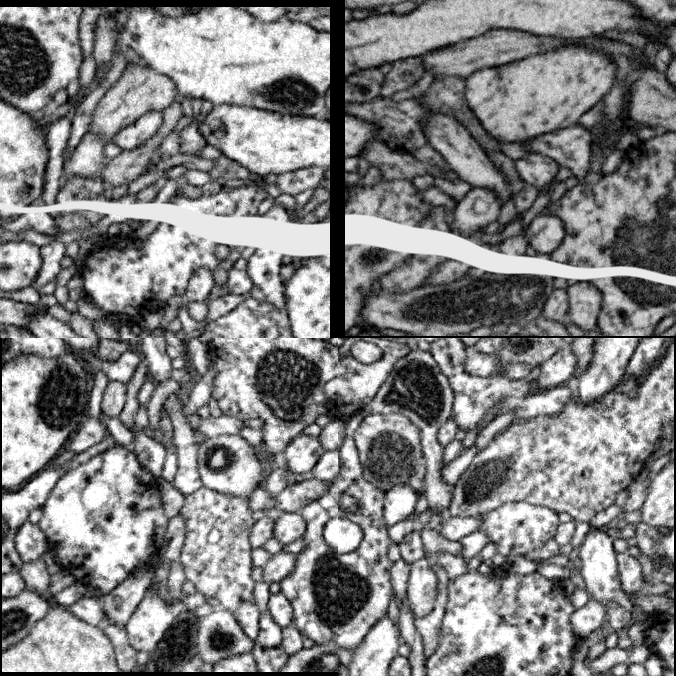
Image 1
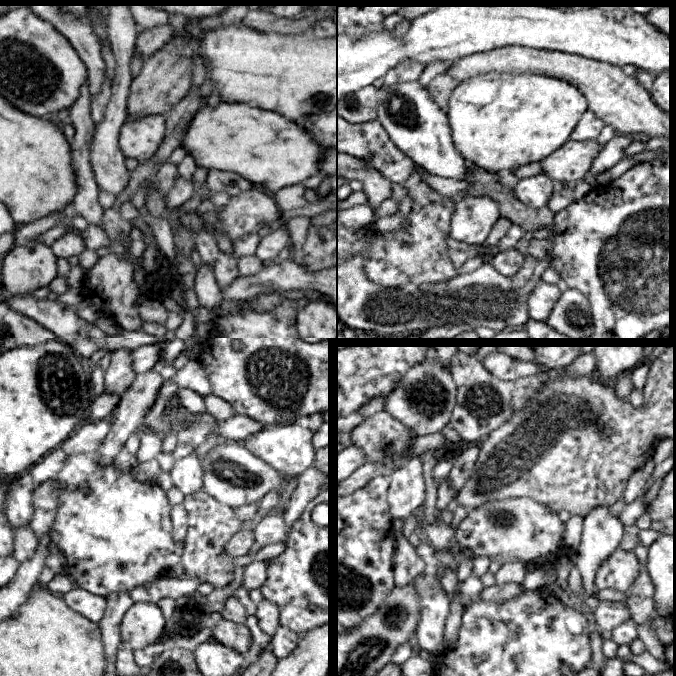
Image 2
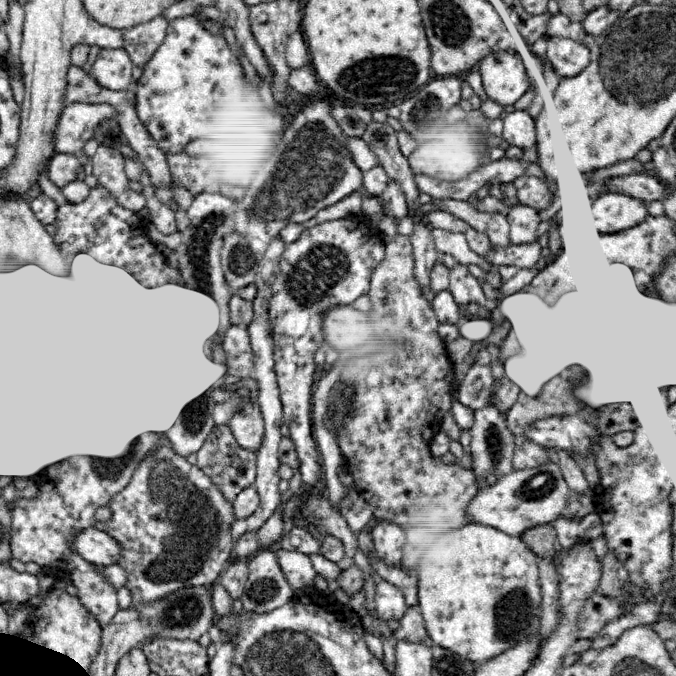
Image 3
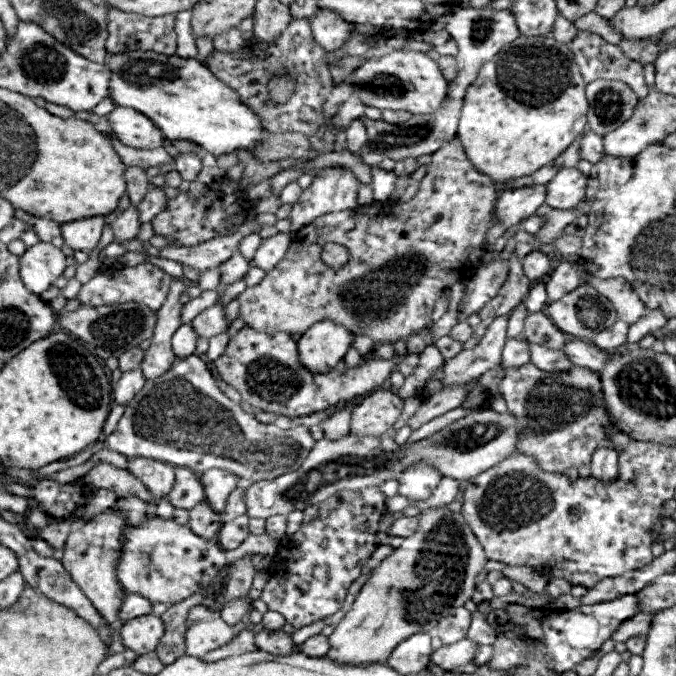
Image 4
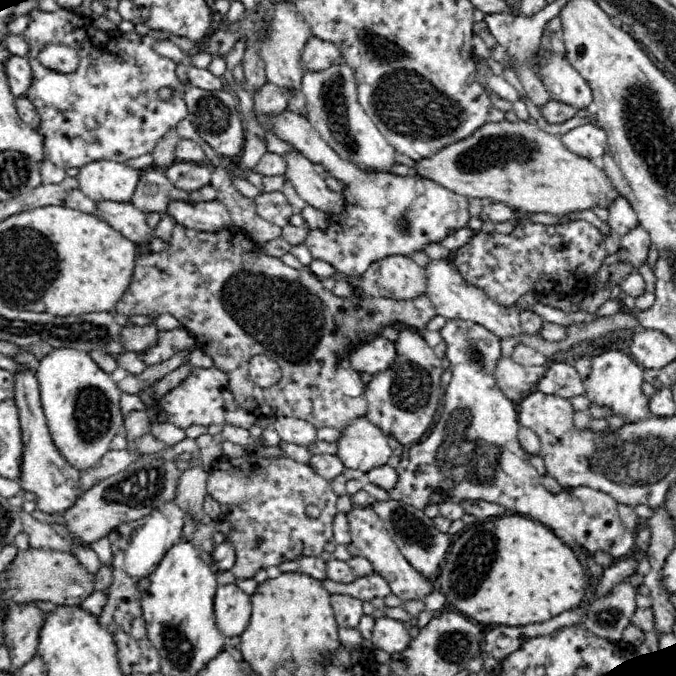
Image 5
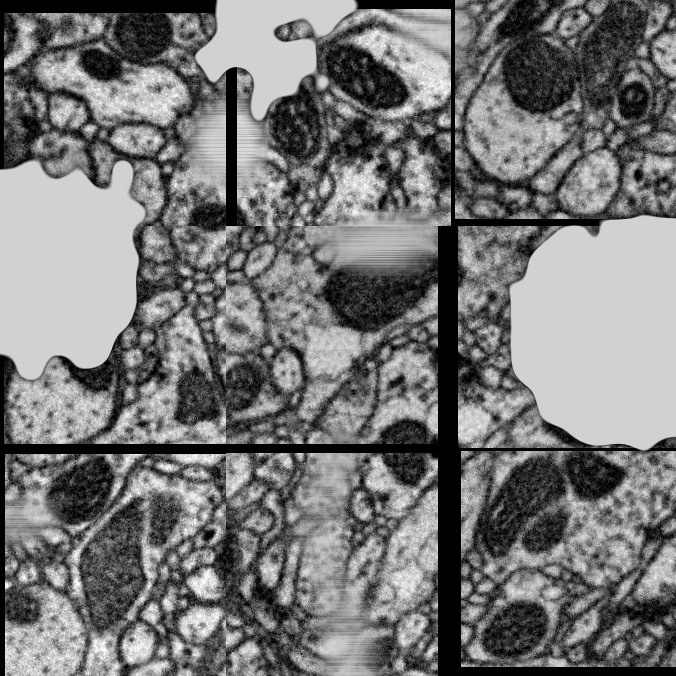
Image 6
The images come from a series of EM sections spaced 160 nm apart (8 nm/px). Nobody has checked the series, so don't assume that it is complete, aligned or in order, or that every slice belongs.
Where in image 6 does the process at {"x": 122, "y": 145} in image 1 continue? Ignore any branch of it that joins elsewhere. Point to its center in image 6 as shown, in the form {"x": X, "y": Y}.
{"x": 140, "y": 141}

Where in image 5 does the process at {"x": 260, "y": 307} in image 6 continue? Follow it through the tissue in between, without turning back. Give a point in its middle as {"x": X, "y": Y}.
{"x": 363, "y": 445}

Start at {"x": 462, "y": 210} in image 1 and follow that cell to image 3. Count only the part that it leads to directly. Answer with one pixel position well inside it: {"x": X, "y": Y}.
{"x": 388, "y": 540}

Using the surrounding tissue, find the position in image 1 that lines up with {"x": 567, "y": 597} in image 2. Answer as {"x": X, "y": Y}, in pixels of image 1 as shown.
{"x": 567, "y": 595}

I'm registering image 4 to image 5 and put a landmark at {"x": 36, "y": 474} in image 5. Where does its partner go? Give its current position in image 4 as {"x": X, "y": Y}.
{"x": 337, "y": 7}

